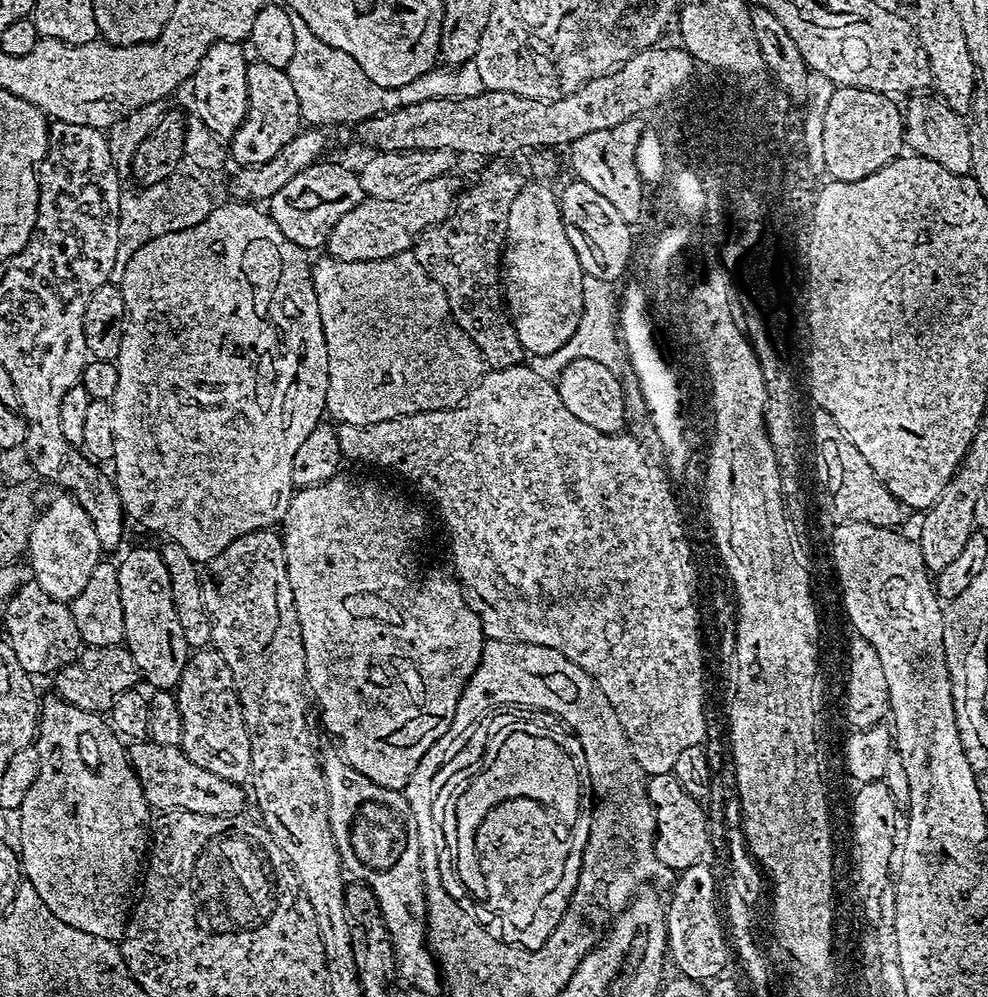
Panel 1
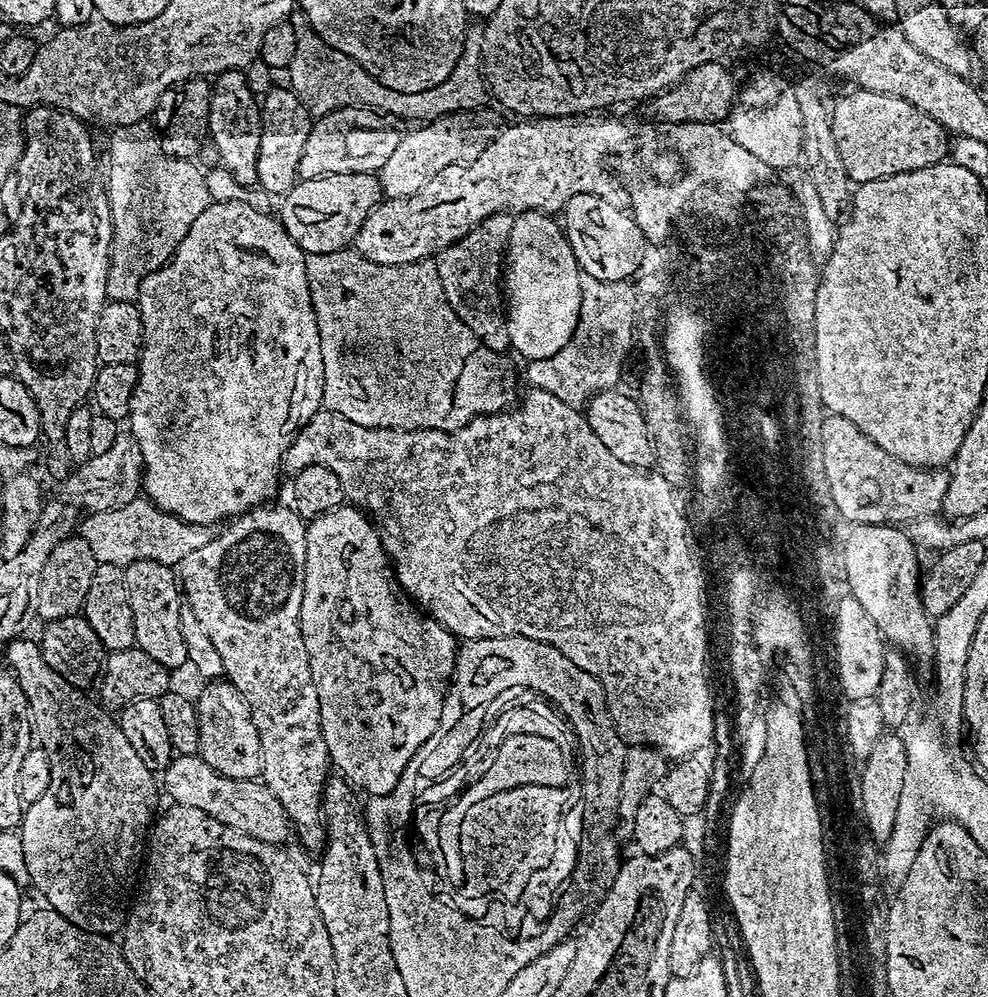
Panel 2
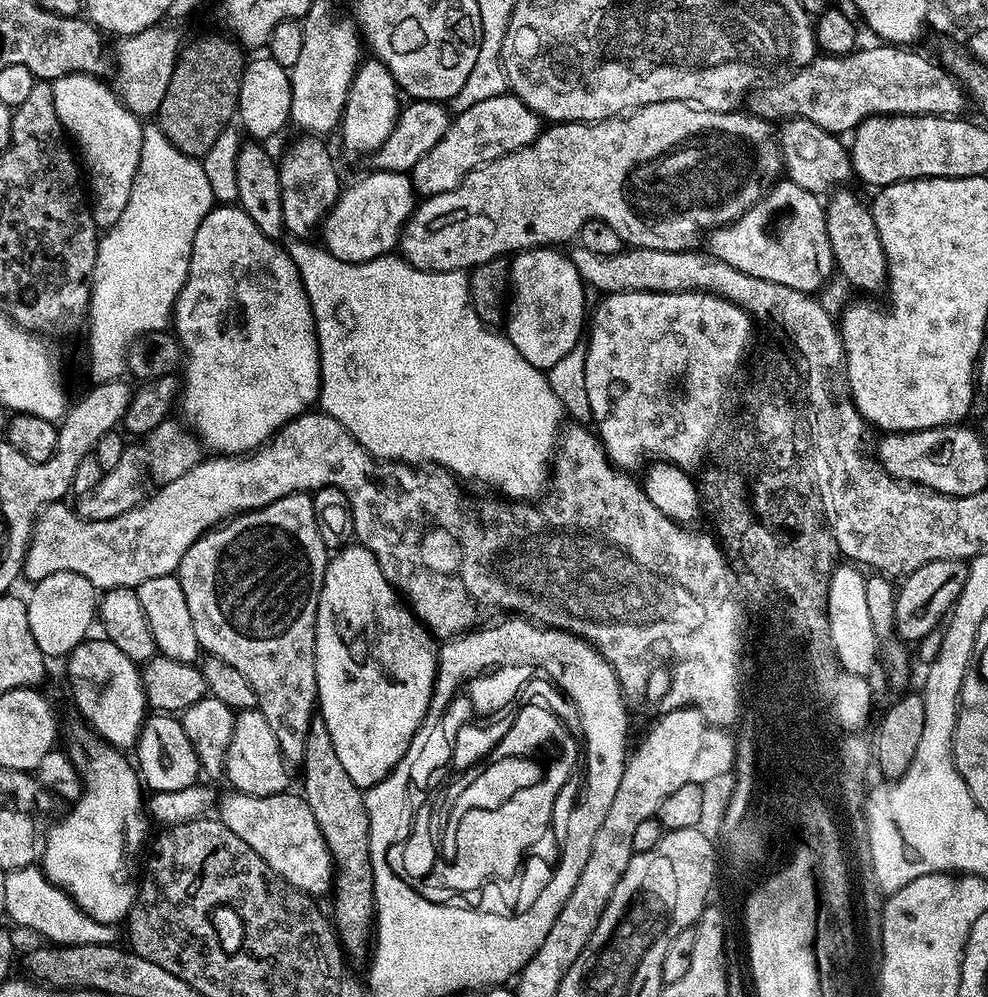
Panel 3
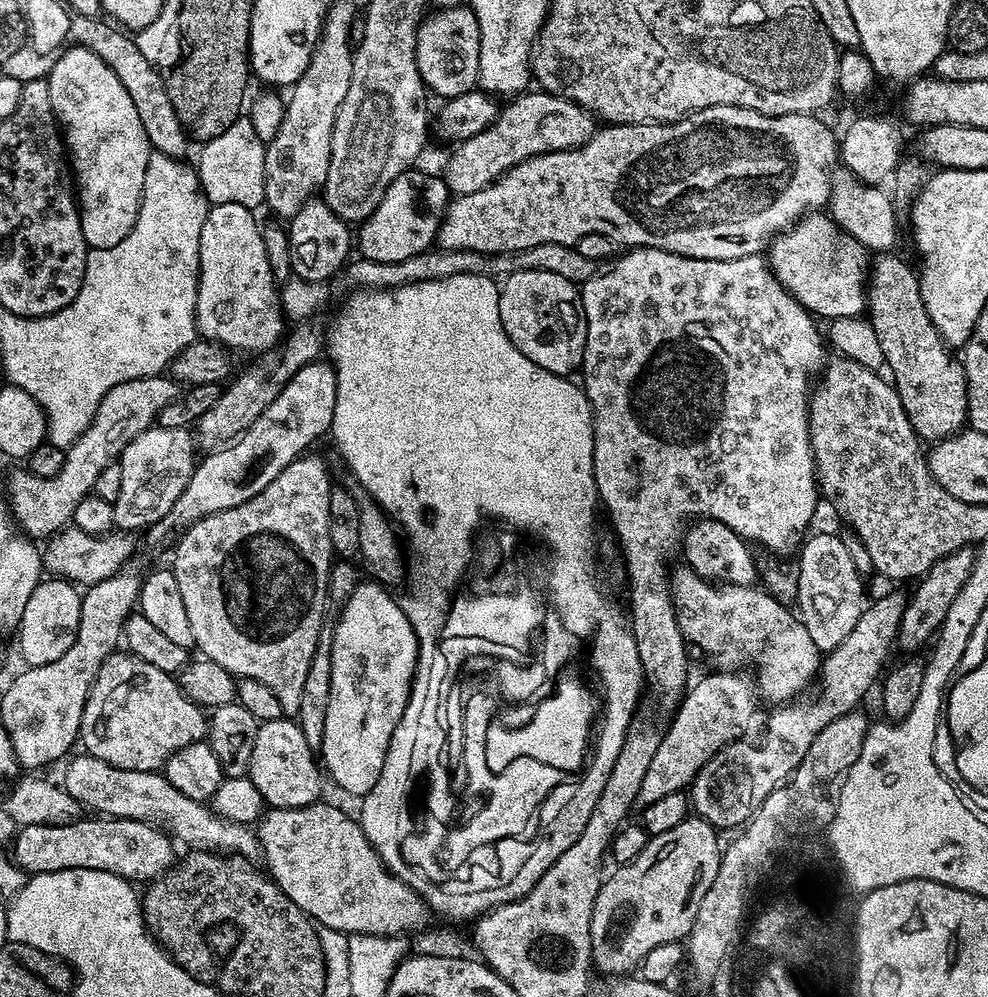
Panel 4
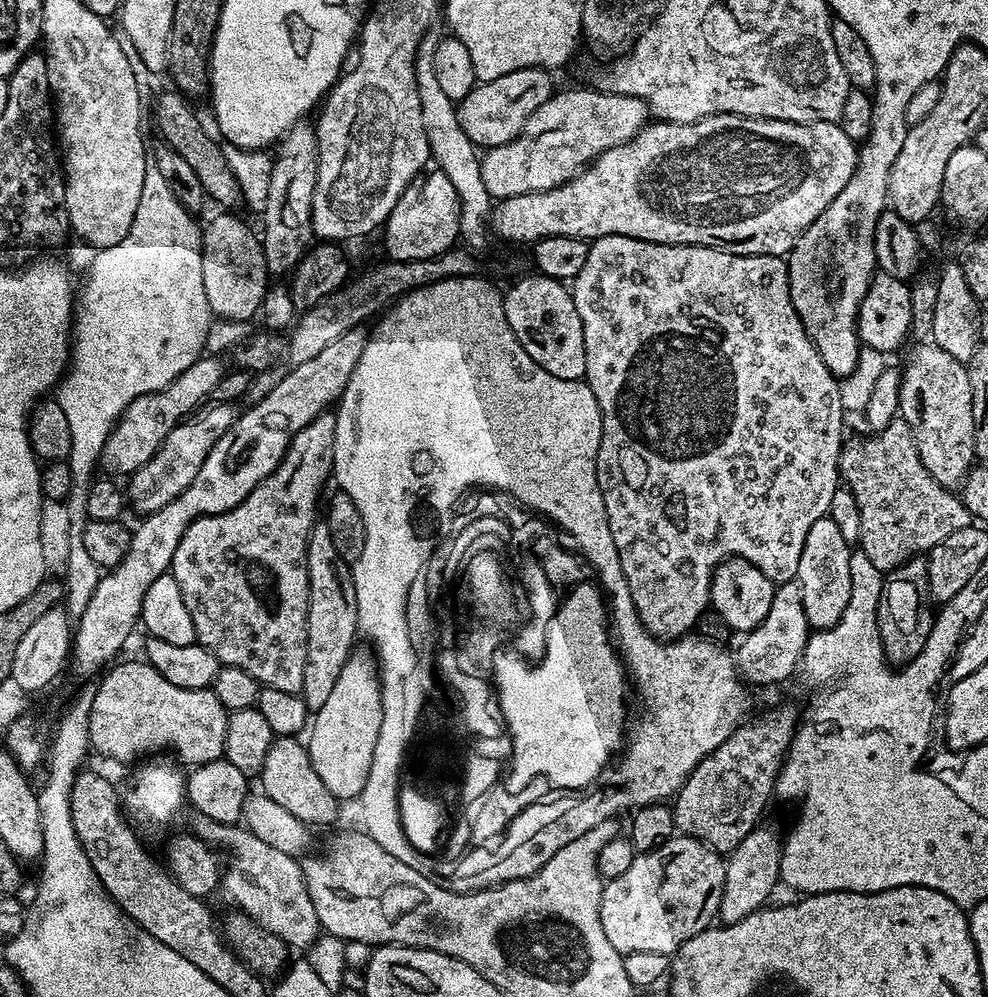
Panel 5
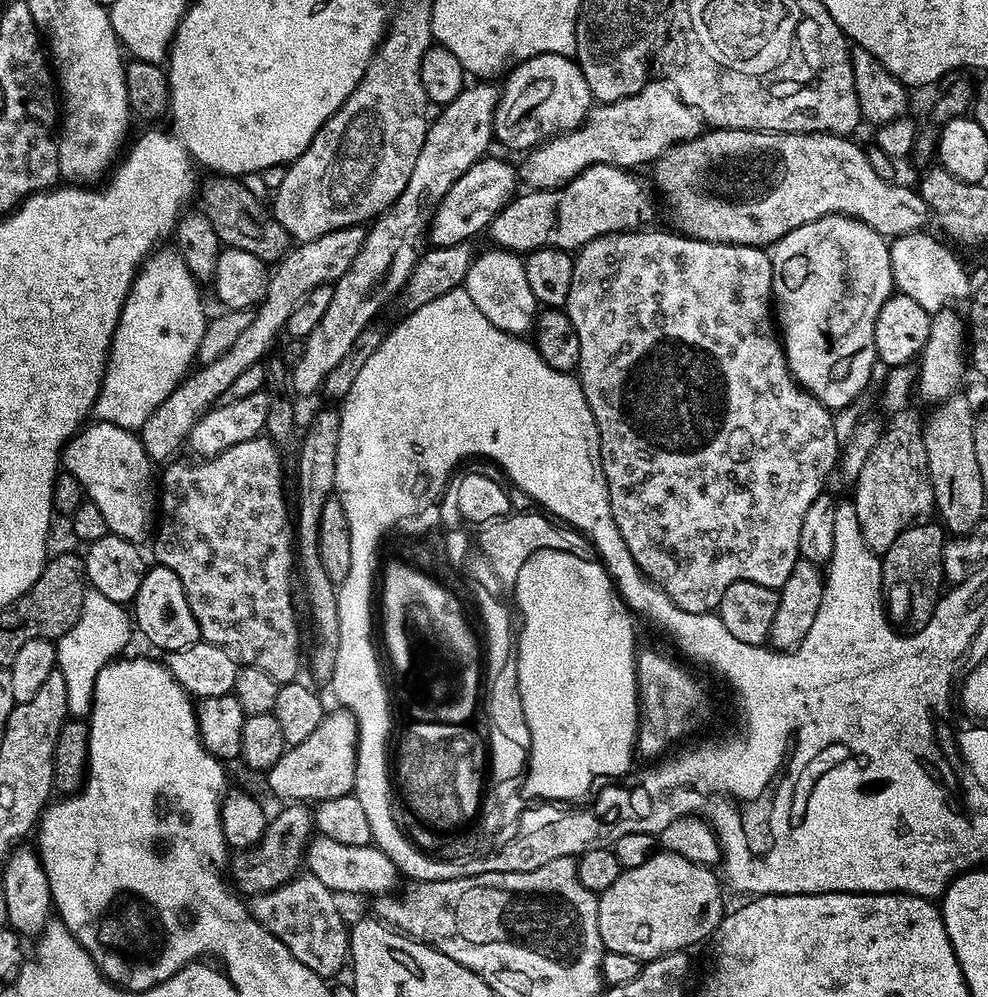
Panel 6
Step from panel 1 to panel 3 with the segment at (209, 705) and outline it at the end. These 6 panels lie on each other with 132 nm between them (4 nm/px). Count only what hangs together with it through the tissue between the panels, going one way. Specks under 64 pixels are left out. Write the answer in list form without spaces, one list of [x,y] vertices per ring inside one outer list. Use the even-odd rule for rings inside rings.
[[[245,708],[236,712],[234,734],[226,750],[224,776],[232,783],[231,787],[242,794],[269,796],[289,791],[288,772],[284,755],[280,753],[278,738],[270,730],[270,722],[260,713],[259,708]]]

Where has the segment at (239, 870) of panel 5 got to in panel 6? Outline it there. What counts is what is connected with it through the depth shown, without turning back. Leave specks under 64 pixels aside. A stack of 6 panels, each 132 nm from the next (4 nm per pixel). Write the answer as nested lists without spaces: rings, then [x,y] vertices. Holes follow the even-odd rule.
[[[296,874],[276,889],[253,895],[250,911],[263,928],[270,930],[270,934],[274,934],[274,938],[278,938],[282,946],[302,962],[302,966],[310,966],[310,970],[318,975],[332,978],[343,964],[345,967],[349,955],[349,929],[346,924],[344,928],[344,920],[340,917],[337,893],[322,886],[316,876],[303,875]]]

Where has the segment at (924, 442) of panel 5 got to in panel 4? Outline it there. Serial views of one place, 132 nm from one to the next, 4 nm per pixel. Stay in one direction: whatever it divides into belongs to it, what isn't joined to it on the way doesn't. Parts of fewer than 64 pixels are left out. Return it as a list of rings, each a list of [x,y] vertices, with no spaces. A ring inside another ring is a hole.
[[[895,251],[881,252],[871,261],[870,267],[866,273],[866,320],[872,324],[874,332],[877,335],[878,343],[882,348],[884,355],[884,363],[887,370],[892,371],[890,375],[891,383],[894,385],[898,398],[902,398],[902,406],[906,418],[910,420],[910,426],[916,431],[917,436],[924,442],[935,442],[937,440],[945,440],[948,436],[952,436],[955,432],[961,431],[965,427],[968,419],[968,383],[964,377],[964,365],[959,359],[956,360],[951,356],[949,345],[945,344],[944,339],[938,334],[936,327],[926,314],[926,306],[922,302],[922,294],[920,293],[920,277],[917,271],[912,269],[904,262],[903,258],[896,256]]]

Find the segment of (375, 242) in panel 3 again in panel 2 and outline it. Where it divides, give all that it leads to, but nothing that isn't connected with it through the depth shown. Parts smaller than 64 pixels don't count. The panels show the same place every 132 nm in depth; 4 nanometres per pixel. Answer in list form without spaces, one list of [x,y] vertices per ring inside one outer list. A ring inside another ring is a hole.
[[[330,174],[319,176],[313,180],[300,180],[291,191],[283,193],[279,201],[278,219],[283,224],[286,234],[308,256],[314,254],[330,254],[345,251],[355,241],[356,235],[362,230],[368,215],[382,202],[379,175],[366,174]]]

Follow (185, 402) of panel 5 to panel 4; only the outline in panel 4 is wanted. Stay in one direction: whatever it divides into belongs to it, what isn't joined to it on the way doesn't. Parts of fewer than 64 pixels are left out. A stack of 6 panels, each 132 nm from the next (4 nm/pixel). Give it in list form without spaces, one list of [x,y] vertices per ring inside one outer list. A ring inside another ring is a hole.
[[[168,374],[122,382],[114,386],[106,398],[102,398],[90,426],[65,451],[62,470],[54,474],[54,478],[38,478],[27,470],[10,473],[6,503],[19,531],[33,541],[44,542],[69,527],[74,506],[93,493],[92,487],[94,482],[98,482],[98,474],[106,466],[117,463],[124,447],[134,442],[138,434],[153,427],[162,406],[166,406],[166,402],[174,402],[181,391],[181,385]]]

